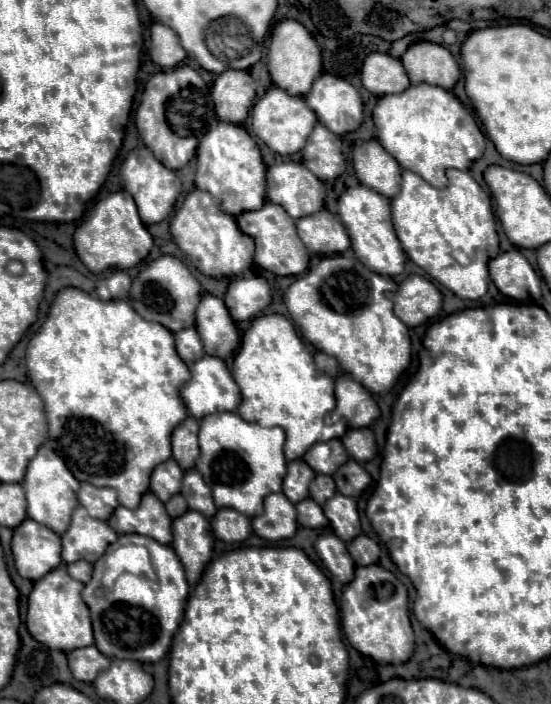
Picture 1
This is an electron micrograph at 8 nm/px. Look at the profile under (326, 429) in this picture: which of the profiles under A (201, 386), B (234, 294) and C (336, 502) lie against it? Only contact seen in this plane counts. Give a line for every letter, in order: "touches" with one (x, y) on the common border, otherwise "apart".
A: touches (237, 386)
B: touches (256, 316)
C: apart

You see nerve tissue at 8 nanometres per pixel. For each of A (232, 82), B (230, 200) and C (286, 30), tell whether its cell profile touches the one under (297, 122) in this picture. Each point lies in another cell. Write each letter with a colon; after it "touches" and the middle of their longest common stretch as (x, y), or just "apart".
A: touches (252, 107)
B: touches (254, 136)
C: touches (287, 91)

